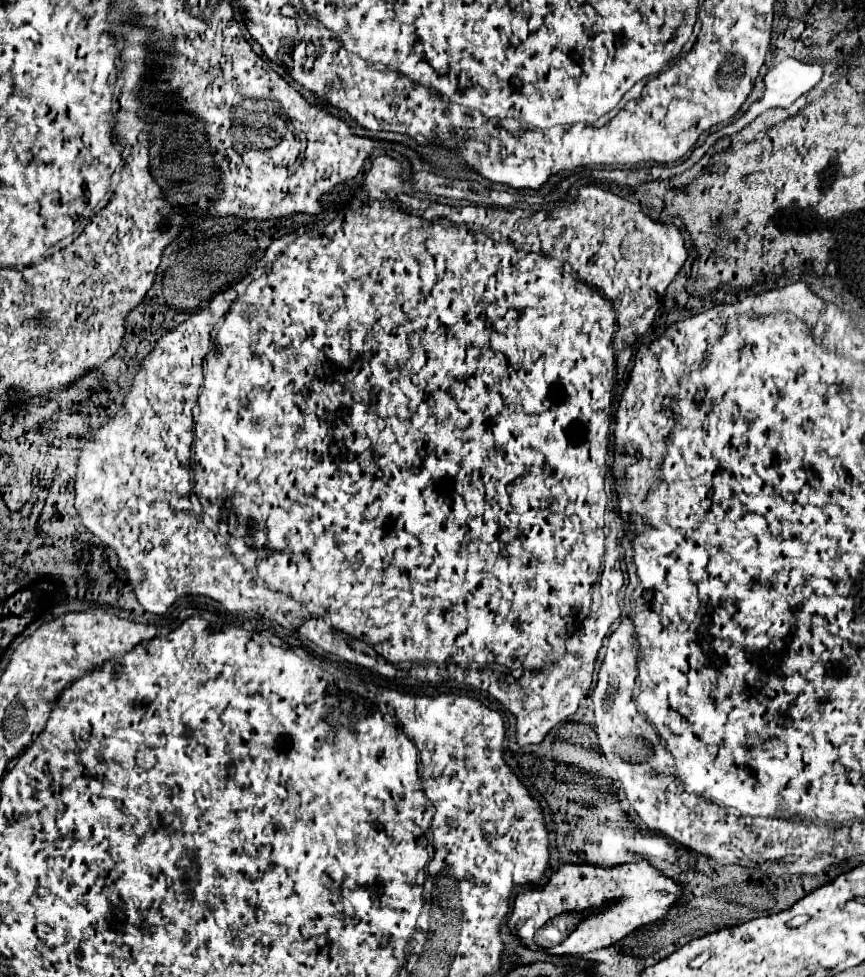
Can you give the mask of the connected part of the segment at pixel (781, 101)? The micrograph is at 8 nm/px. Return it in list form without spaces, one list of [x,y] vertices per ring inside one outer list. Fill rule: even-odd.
[[[788,57],[788,59],[784,59],[784,61],[780,61],[778,65],[774,65],[774,67],[770,67],[770,71],[766,73],[766,77],[764,77],[764,83],[766,83],[766,89],[764,89],[764,97],[760,99],[760,101],[756,101],[756,103],[752,103],[752,107],[740,117],[740,121],[736,121],[736,123],[732,123],[732,125],[726,125],[726,127],[722,127],[718,133],[714,133],[714,135],[710,135],[712,137],[712,141],[714,139],[720,139],[720,137],[728,137],[728,135],[734,135],[734,133],[738,133],[738,131],[742,131],[748,123],[752,123],[758,115],[762,115],[764,111],[768,111],[768,109],[774,109],[774,107],[790,107],[802,93],[806,93],[806,91],[810,91],[820,79],[822,79],[822,73],[824,73],[824,67],[820,65],[820,63],[806,63],[806,61],[800,61],[800,59],[794,59],[794,57]]]

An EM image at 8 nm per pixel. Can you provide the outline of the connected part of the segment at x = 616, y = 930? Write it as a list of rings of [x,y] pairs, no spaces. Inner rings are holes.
[[[648,861],[624,863],[610,869],[588,863],[570,863],[560,867],[544,887],[516,895],[508,927],[512,935],[518,937],[520,945],[530,947],[534,933],[550,919],[562,913],[578,913],[582,915],[582,921],[574,927],[568,939],[560,943],[560,949],[554,949],[552,953],[558,957],[584,957],[590,951],[622,941],[638,927],[662,919],[680,895],[680,885],[656,871]]]

